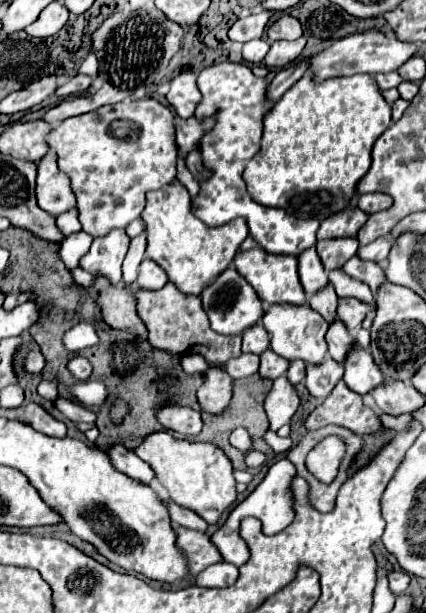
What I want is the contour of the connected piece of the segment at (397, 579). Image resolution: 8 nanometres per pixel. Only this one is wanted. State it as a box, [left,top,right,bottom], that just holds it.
[387,572,409,594]

